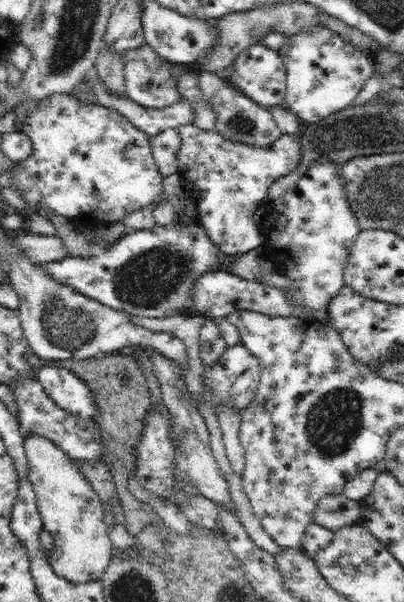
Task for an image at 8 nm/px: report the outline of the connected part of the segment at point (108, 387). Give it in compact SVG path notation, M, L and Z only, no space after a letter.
M115 352L102 356L102 360L99 360L98 357L98 366L96 366L96 360L90 360L90 366L88 366L86 359L71 358L56 362L80 377L86 385L90 382L90 390L92 390L93 398L97 403L94 421L99 427L101 438L103 438L101 460L108 465L112 473L115 491L124 511L127 532L131 537L135 537L146 525L161 522L156 511L151 510L148 503L136 499L128 489L128 477L132 473L132 450L134 450L136 442L140 440L144 420L152 408L152 393L150 393L146 377L139 367L138 358Z

